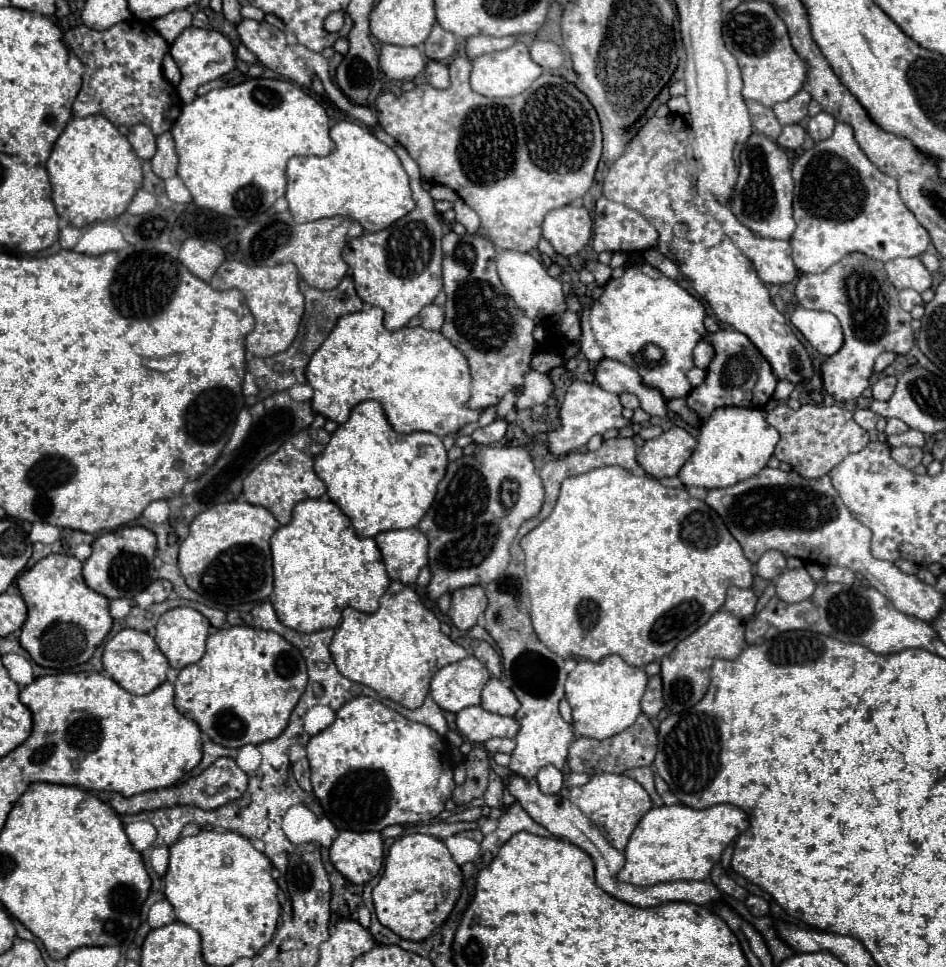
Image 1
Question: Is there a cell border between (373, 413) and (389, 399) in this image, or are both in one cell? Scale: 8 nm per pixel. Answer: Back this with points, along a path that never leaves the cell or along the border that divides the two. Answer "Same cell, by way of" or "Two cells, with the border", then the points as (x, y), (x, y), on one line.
Two cells, with the border (347, 422), (351, 410), (357, 404), (365, 400), (376, 400), (383, 407), (385, 416), (390, 420), (393, 430), (396, 431)

